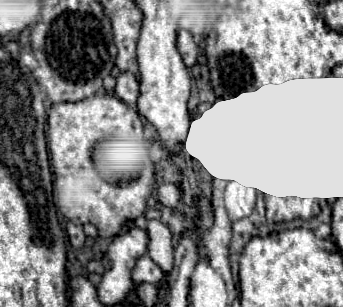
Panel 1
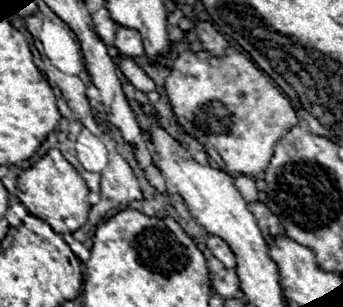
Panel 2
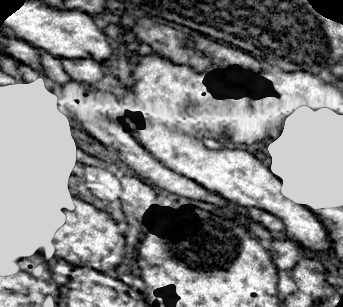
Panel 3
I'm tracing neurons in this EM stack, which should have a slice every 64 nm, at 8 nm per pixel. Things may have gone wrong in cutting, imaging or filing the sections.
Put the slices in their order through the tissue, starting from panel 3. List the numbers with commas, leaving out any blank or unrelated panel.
3, 2, 1

